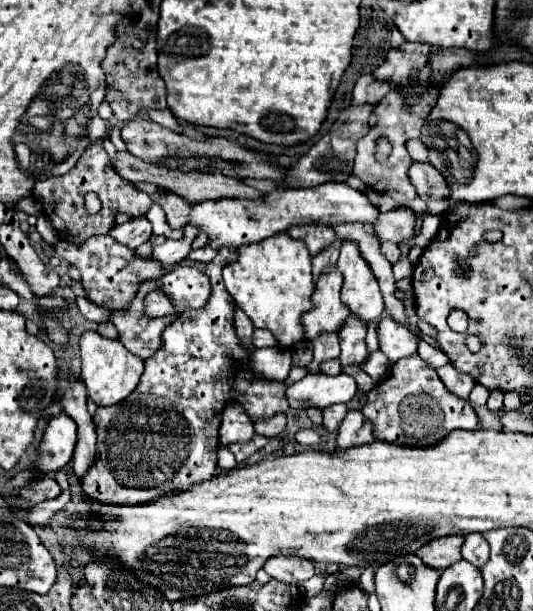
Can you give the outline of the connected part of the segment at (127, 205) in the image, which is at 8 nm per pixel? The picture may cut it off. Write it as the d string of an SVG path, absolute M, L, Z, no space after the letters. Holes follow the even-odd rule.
M102 143L88 147L88 151L82 153L76 167L72 171L68 171L66 175L38 181L34 185L34 199L42 203L44 215L52 221L54 229L60 233L58 237L62 241L68 241L74 245L82 245L82 243L86 243L86 239L108 231L110 225L114 223L116 213L126 213L132 217L144 217L152 205L150 195L138 191L136 187L132 187L130 183L126 183L122 177L118 177L112 171L110 157L106 155ZM88 193L96 193L102 201L102 209L100 209L98 217L92 217L84 207L84 197Z

